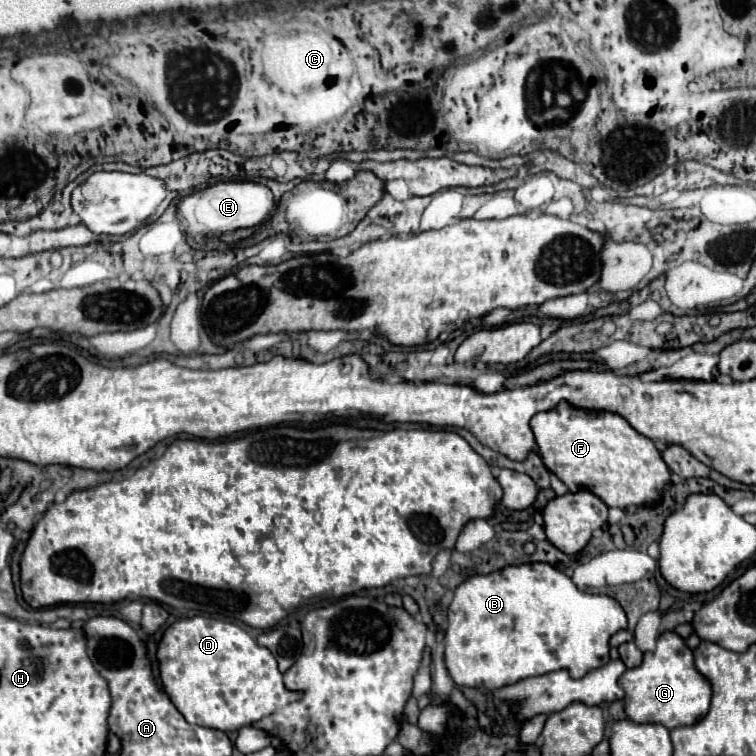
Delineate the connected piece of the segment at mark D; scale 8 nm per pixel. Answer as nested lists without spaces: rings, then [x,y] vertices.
[[[193,616],[185,620],[177,620],[171,624],[157,646],[159,660],[159,678],[165,694],[175,704],[175,708],[185,716],[187,722],[199,724],[205,728],[217,730],[239,730],[249,726],[263,716],[269,716],[279,704],[289,704],[299,700],[299,692],[291,692],[283,686],[283,674],[277,670],[277,660],[267,648],[261,648],[245,630],[237,624]]]

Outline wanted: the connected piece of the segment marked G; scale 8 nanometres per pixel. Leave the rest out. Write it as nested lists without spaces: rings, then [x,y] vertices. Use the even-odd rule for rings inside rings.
[[[663,632],[657,638],[657,648],[643,654],[643,664],[621,676],[621,686],[625,690],[625,714],[637,724],[655,722],[673,730],[677,726],[691,726],[709,712],[711,686],[695,670],[691,650],[675,632]]]

